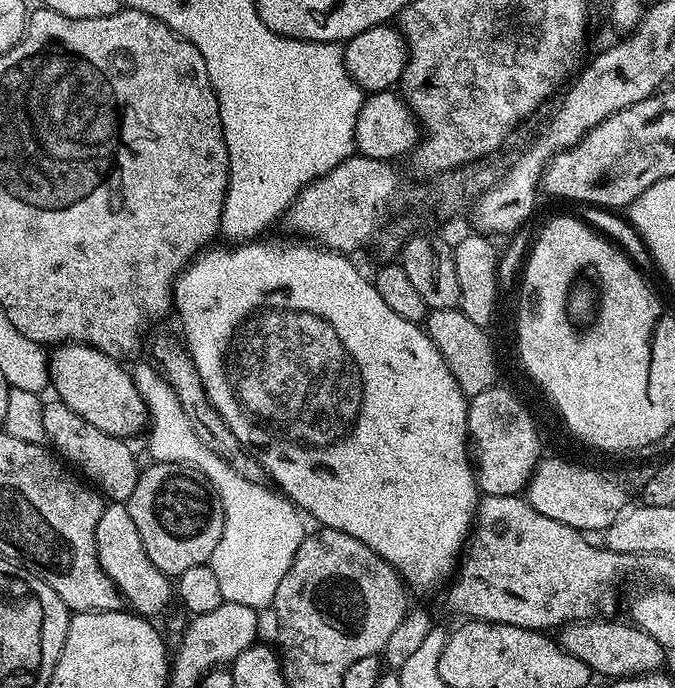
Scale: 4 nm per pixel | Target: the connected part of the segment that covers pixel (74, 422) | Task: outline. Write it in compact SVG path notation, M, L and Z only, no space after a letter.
M52 398L52 401L49 399L45 403L42 422L46 426L45 441L91 484L101 497L112 502L127 502L130 494L134 494L134 486L138 486L142 468L141 465L136 465L136 456L132 453L132 448L128 445L131 443L127 439L106 434L106 430L98 430L98 426L90 426L86 418L74 414L74 410L70 410L70 406L66 406L59 398Z

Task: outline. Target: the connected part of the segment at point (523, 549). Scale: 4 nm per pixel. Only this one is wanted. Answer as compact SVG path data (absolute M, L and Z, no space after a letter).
M523 495L484 496L476 505L476 518L466 551L447 585L448 608L461 612L468 620L537 630L559 630L575 620L594 620L615 613L612 611L616 608L616 587L631 570L633 557L605 547L595 548L588 540L591 539L580 529L538 514Z

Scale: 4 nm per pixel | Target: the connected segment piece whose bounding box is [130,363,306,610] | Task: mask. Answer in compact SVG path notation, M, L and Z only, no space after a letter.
M151 363L148 364L131 365L130 371L134 386L138 386L138 392L148 407L150 432L152 428L151 459L157 464L187 466L207 481L224 511L222 538L218 538L218 546L214 546L210 561L222 598L238 602L238 606L267 609L278 590L278 582L282 582L286 570L290 570L290 562L304 541L306 527L300 521L301 513L287 496L273 490L267 483L242 478L227 460L214 454L214 450L198 438L190 418L186 418L182 411L178 394L174 394L168 381Z

